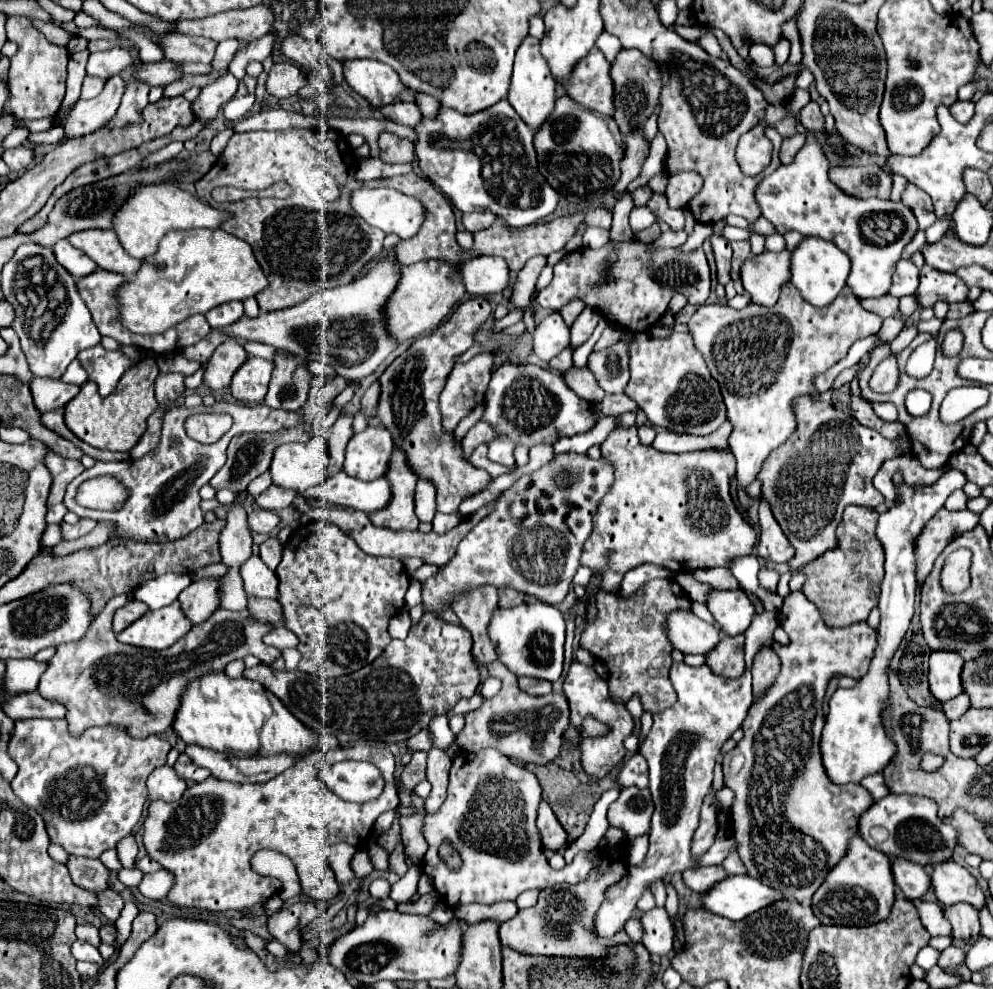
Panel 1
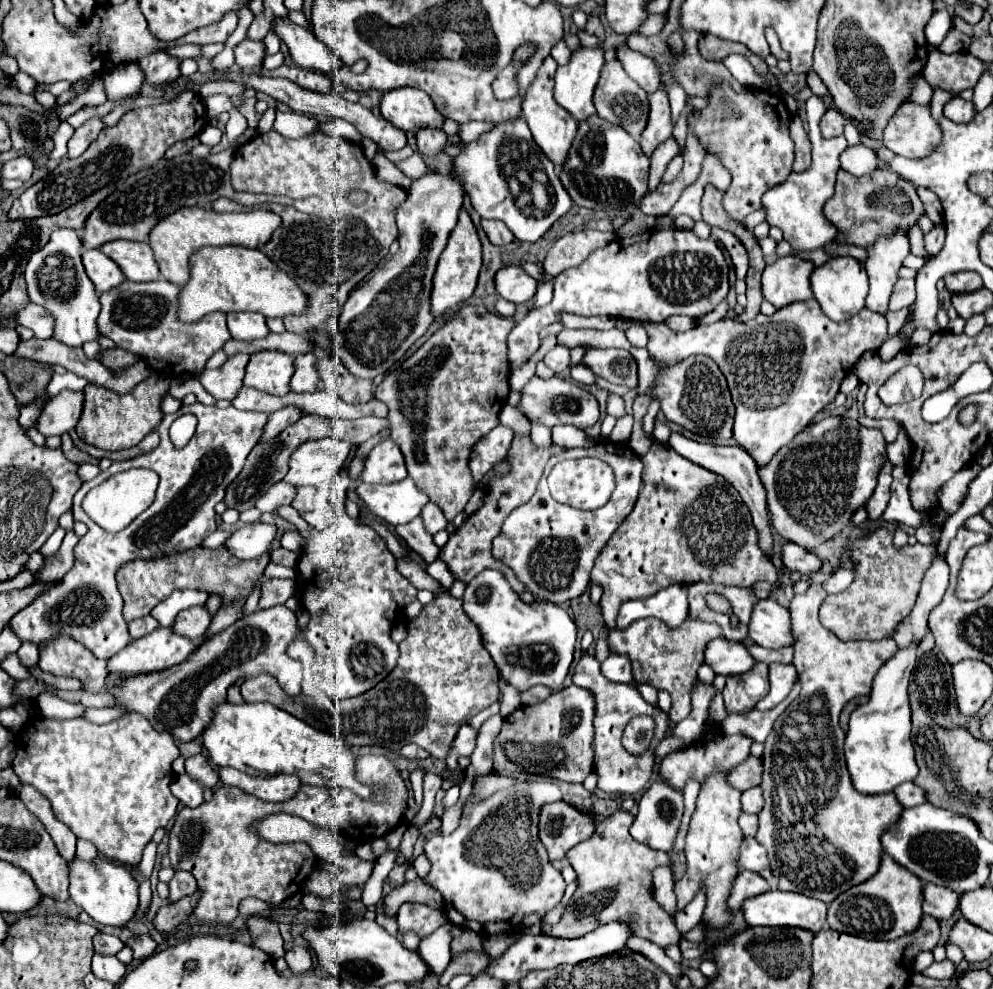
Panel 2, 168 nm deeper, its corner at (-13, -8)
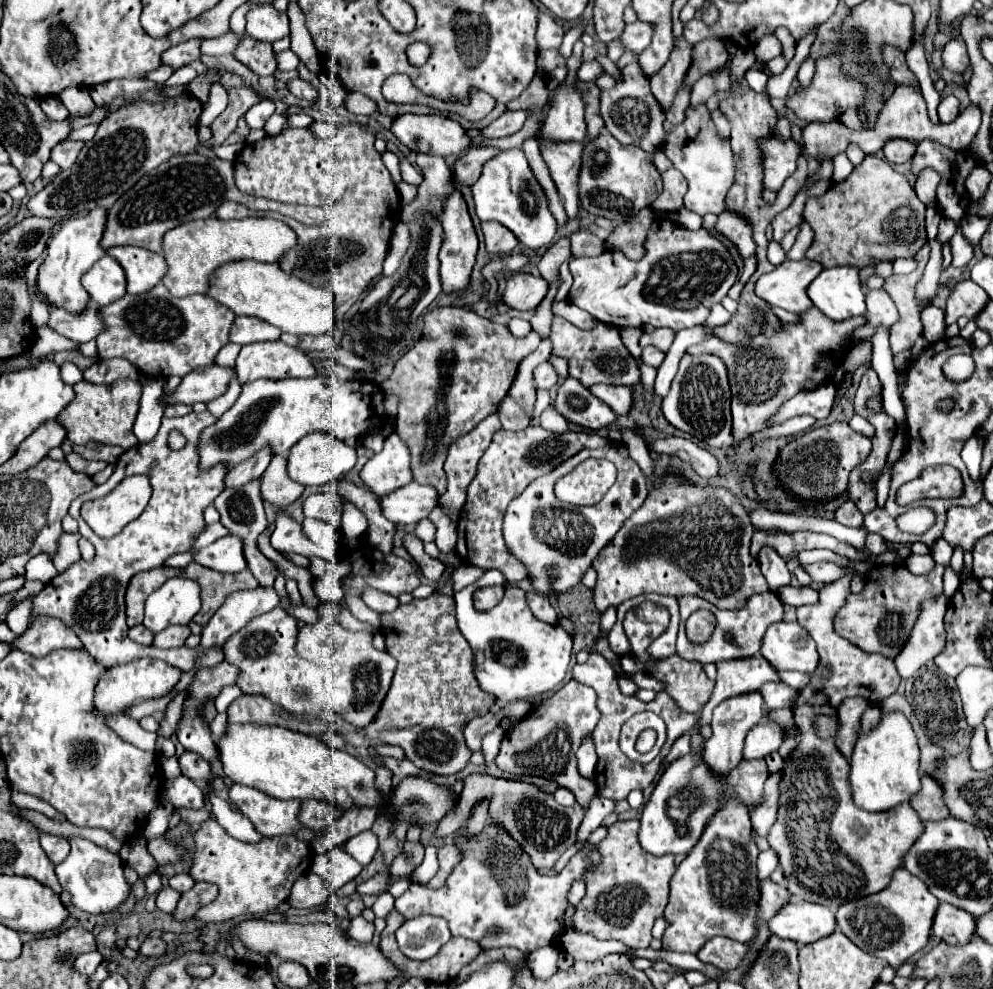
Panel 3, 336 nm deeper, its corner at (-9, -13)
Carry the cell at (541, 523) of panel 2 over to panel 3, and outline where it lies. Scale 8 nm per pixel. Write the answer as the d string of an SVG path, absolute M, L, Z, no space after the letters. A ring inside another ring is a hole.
M609 441L603 449L583 449L575 457L563 461L559 467L555 467L551 473L537 477L511 505L507 507L505 521L503 521L503 537L505 545L511 555L515 555L525 569L529 571L533 589L543 595L559 595L581 583L585 571L591 567L593 559L599 555L599 551L615 537L615 533L621 529L621 525L631 517L645 501L647 497L647 477L643 477L643 471L639 465L629 457L627 447L617 441ZM589 457L607 459L615 463L617 467L617 481L607 491L603 501L593 507L575 507L567 503L559 503L557 497L553 497L553 485L559 477L569 473L575 463L581 463Z

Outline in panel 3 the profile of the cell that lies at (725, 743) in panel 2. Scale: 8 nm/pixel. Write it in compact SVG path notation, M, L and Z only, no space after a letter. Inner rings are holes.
M759 723L745 737L743 759L765 757L771 751L777 751L781 741L783 741L783 731L775 723Z

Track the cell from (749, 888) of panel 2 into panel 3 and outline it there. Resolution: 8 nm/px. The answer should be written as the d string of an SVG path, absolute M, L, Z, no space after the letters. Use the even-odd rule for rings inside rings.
M769 879L759 881L759 893L761 897L757 903L757 923L765 925L771 913L777 913L789 901L789 893L785 887L779 887Z

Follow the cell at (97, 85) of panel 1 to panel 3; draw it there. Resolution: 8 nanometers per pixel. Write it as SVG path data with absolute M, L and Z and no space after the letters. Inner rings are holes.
M163 65L163 67L157 67L155 71L147 73L143 79L147 79L147 81L153 81L153 83L165 83L165 81L167 81L171 75L173 75L173 73L171 73L171 69L167 69L167 67Z

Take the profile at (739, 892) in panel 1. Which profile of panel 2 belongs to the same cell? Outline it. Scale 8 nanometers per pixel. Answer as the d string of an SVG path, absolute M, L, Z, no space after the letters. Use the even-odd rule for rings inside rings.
M771 890L743 904L749 926L799 926L819 932L825 926L827 904L797 892Z

